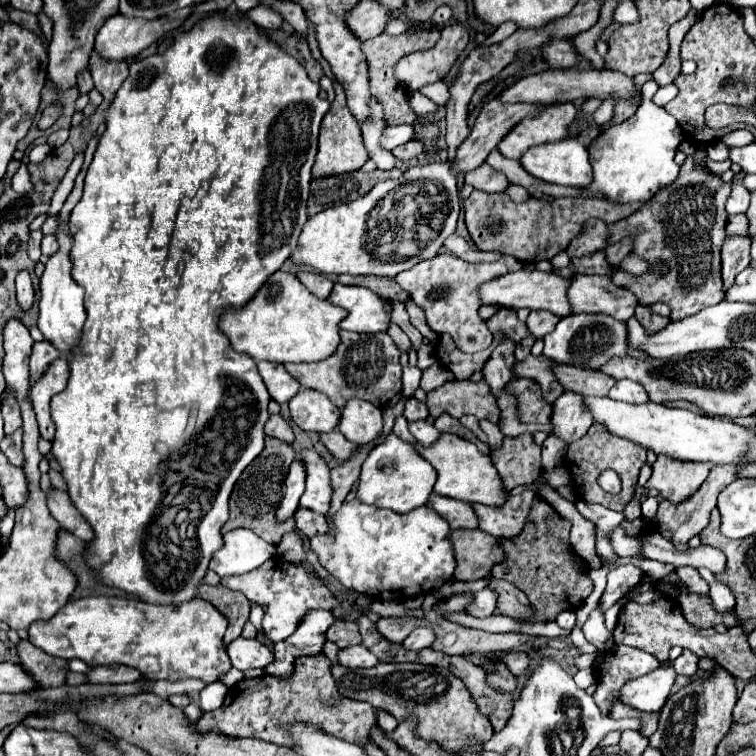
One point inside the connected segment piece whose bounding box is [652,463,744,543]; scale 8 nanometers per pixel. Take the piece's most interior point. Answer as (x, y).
(684, 521)

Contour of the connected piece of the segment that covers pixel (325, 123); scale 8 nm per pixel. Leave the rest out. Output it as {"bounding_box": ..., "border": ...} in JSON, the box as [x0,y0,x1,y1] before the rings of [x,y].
{"bounding_box":[312,79,368,177],"border":[[[334,79],[334,91],[336,91],[336,99],[332,101],[328,113],[322,119],[320,125],[320,137],[318,137],[318,153],[316,153],[316,163],[312,169],[312,177],[324,177],[324,175],[340,175],[340,173],[350,173],[360,169],[366,159],[368,153],[362,145],[362,135],[360,135],[360,127],[356,117],[352,115],[352,111],[346,105],[346,95],[342,85]]]}

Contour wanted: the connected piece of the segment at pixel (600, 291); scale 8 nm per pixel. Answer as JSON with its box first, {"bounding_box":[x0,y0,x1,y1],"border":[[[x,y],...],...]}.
{"bounding_box":[568,275,638,321],"border":[[[574,275],[568,287],[572,313],[608,313],[626,321],[638,307],[638,297],[618,287],[606,275]]]}

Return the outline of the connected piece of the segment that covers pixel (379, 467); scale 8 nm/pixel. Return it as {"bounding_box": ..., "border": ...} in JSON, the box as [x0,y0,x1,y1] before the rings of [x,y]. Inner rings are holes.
{"bounding_box":[356,433,436,513],"border":[[[392,433],[392,435],[388,435],[388,441],[384,441],[382,445],[376,445],[368,453],[368,457],[362,465],[356,499],[362,503],[368,503],[368,505],[374,505],[378,509],[410,513],[426,503],[428,495],[432,493],[434,481],[436,481],[434,467],[416,453],[414,445],[404,443],[402,439],[398,439]]]}

